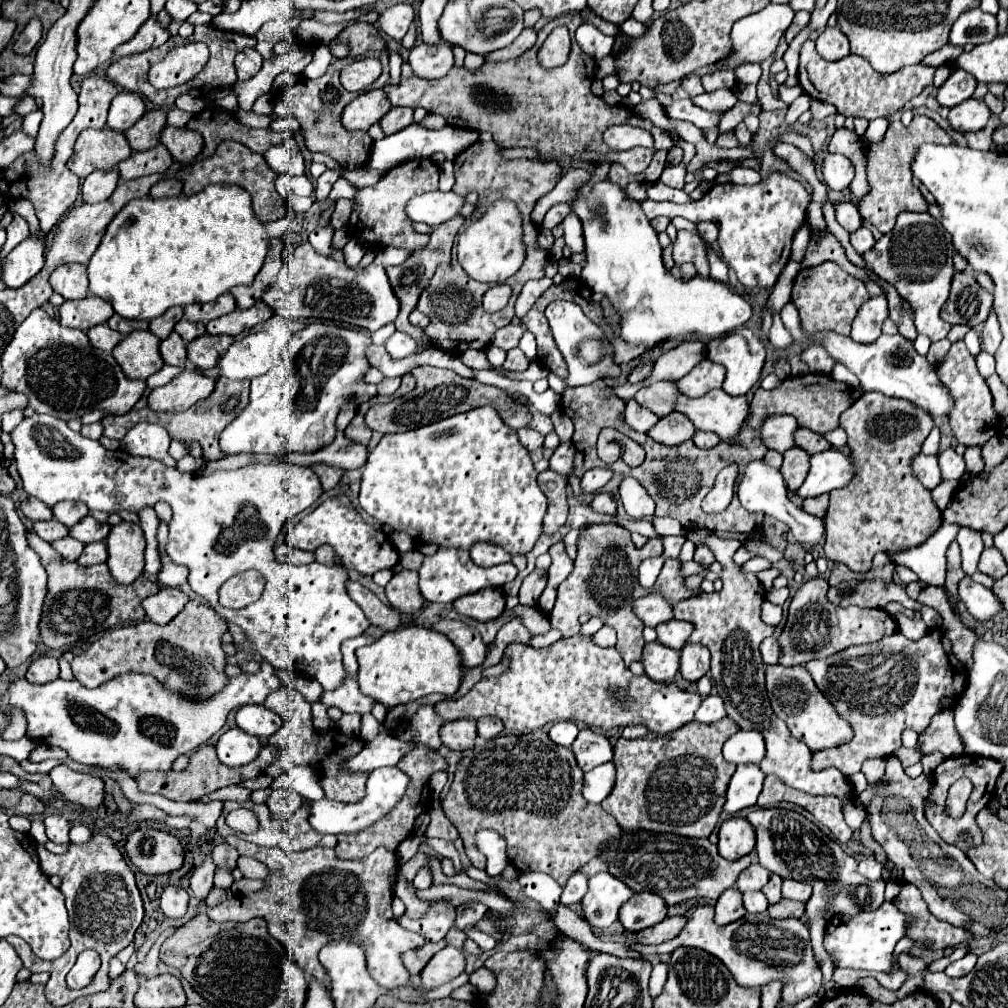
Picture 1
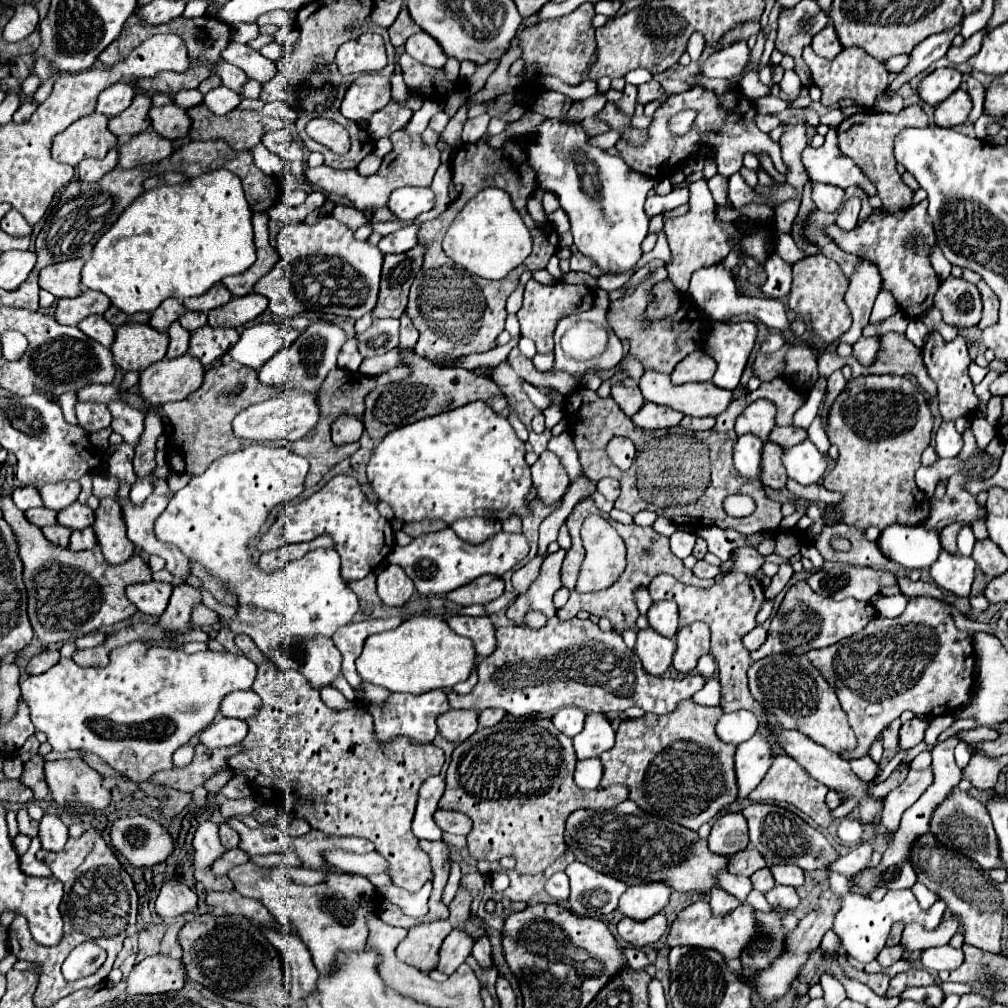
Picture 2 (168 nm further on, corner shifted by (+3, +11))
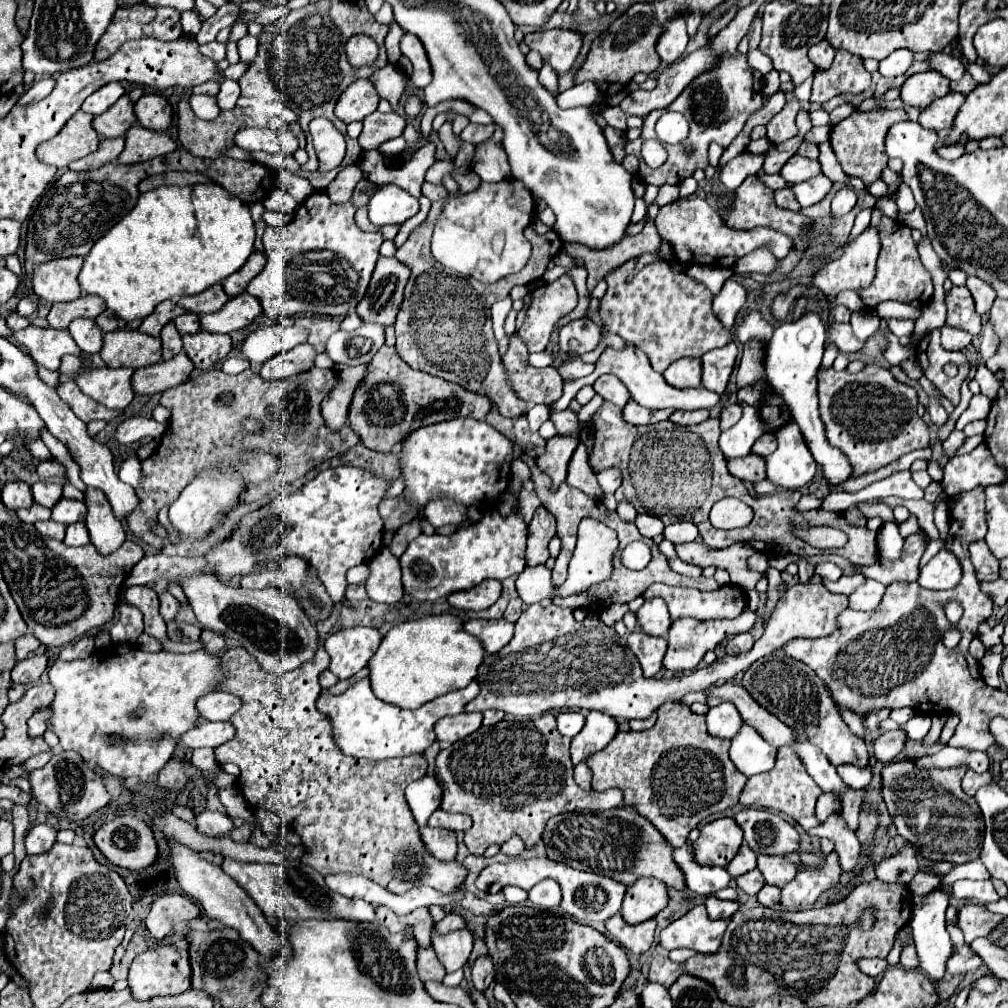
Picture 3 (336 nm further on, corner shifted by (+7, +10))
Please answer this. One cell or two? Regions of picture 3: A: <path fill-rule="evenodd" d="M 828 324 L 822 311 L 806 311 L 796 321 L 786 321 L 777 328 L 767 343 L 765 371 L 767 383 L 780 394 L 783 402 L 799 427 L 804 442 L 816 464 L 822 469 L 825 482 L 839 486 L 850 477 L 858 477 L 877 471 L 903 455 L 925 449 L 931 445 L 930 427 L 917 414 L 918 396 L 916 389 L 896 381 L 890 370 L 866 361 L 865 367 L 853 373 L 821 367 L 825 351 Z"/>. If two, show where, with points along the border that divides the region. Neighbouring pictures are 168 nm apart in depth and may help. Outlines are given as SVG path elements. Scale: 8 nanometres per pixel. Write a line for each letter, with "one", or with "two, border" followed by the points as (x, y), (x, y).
A: two, border (820, 366), (816, 373), (816, 391), (825, 437), (847, 458), (853, 469), (853, 476)

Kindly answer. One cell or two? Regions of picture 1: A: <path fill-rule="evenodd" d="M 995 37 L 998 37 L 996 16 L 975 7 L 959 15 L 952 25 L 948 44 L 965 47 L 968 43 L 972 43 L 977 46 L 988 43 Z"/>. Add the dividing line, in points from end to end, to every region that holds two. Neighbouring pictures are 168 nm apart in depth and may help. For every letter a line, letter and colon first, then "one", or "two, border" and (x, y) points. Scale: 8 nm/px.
A: one

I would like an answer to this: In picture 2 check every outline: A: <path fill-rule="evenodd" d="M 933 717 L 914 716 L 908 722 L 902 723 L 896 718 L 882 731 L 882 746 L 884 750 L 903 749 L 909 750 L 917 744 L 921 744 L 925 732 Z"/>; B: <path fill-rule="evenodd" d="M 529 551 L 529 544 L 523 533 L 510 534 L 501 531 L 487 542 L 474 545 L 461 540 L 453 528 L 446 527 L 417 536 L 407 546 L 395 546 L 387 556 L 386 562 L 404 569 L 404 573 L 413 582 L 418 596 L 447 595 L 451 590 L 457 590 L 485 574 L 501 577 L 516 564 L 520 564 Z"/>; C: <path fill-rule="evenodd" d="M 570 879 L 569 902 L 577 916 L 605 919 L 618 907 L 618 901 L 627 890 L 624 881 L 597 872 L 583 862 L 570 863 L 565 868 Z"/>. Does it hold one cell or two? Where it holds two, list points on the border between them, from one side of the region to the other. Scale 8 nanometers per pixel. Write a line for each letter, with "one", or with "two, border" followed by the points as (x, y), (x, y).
A: two, border (902, 723), (899, 727), (899, 748)
B: one
C: one

